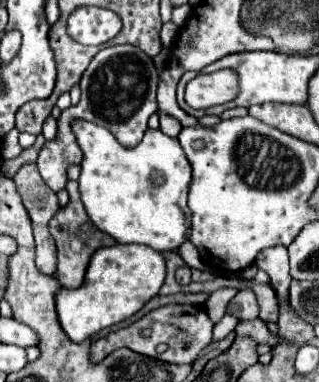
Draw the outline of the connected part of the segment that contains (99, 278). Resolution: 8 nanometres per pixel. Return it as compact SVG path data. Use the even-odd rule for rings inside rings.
M111 246L93 254L81 288L59 288L55 294L57 318L71 342L83 342L95 332L133 316L143 304L159 294L165 280L165 260L149 246Z

